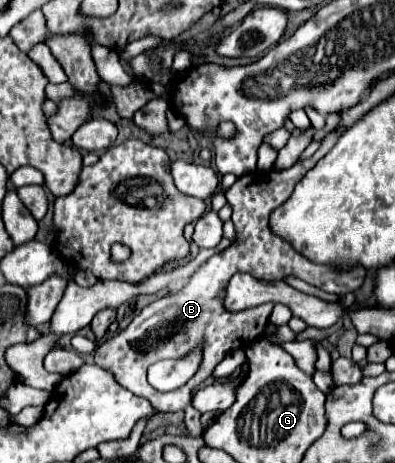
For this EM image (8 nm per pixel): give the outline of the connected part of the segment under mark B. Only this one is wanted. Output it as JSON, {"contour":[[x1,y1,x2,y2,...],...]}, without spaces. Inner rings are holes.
{"contour":[[342,127,330,131,322,139,320,149,310,159,296,163,290,169,252,171,252,175,242,175,232,187,228,187,226,199,232,205,232,221,234,221,234,229,236,229,236,239,224,251,212,255,190,277,186,287,182,287,174,295,166,295,166,297,150,303,148,307,144,307,124,331,106,339,94,353,94,361,102,369,112,371,114,379,122,387,132,391,134,395,146,397,154,405,154,409,158,409,162,413,184,411,184,423,189,430,188,434,192,437,201,435,203,432,200,425,201,413,191,406,193,390,214,373,214,367,224,359,226,351,230,353,236,349,246,349,248,345,252,345,256,339,260,339,264,335,264,331,268,327,270,311,274,307,274,303,264,303,264,305,244,309,238,313,228,311,224,307,224,295,226,295,226,285,234,273,250,273,263,281,280,280,284,277,310,277,310,285,314,285,322,291,328,291,328,293,336,293,336,295,356,291,366,277,366,271,362,267,356,267,350,273,340,273,338,269,328,267,328,265,314,265,314,263,306,261,302,255,294,253,294,249,290,249,290,245,286,245,286,241,278,241,278,237,274,237,268,229,270,211,274,207,282,205,290,197,294,185,306,175,306,171,310,171,328,153,328,149,332,149,332,145,338,141,338,137,342,133,344,133],[198,343,204,343,204,361,202,361,198,373,184,387,170,391,170,393,158,393,154,387,150,387,150,383,146,381,146,369,152,363,156,363,160,359,182,357]]}

